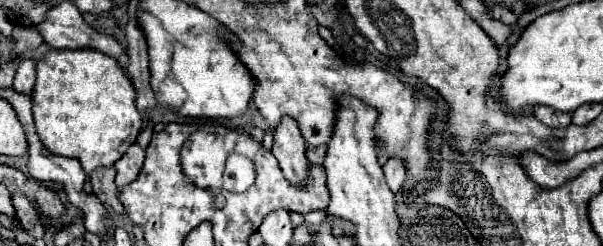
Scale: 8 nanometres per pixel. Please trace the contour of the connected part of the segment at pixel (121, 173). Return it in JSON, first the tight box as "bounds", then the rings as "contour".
{"bounds":[114,145,144,187],"contour":[[[130,145],[130,149],[124,153],[124,157],[120,157],[120,161],[114,165],[116,167],[116,185],[122,187],[122,185],[128,185],[132,183],[140,169],[144,165],[144,149],[140,145]]]}

